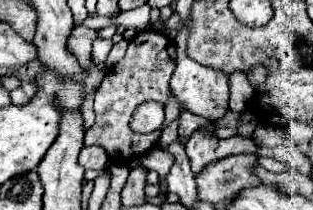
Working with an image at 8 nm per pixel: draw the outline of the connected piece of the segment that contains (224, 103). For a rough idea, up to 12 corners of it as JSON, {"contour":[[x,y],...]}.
{"contour":[[177,43],[171,91],[209,121],[229,111],[229,77]]}

